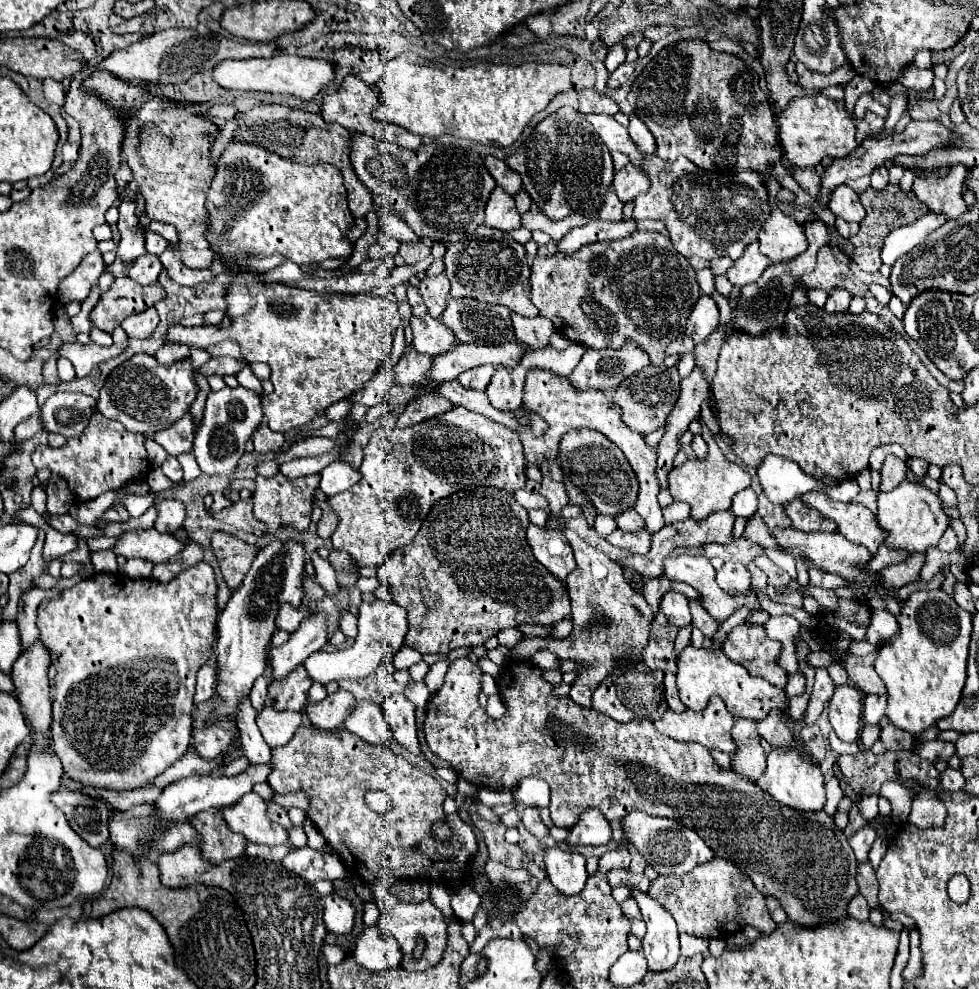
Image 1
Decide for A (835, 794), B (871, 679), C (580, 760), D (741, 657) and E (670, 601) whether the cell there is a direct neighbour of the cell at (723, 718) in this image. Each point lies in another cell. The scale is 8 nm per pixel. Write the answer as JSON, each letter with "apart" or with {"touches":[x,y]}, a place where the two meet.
{"A":"apart","B":"apart","C":{"touches":[679,740]},"D":"apart","E":"apart"}

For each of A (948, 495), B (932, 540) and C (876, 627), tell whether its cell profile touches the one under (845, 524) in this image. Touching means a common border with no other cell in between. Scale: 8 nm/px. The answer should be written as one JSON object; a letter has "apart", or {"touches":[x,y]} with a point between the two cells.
{"A":"apart","B":{"touches":[881,527]},"C":"apart"}

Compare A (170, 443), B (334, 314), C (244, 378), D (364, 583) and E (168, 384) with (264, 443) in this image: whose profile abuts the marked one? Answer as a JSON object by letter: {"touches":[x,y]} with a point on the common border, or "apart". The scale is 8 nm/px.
{"A":"apart","B":{"touches":[271,428]},"C":"apart","D":"apart","E":"apart"}

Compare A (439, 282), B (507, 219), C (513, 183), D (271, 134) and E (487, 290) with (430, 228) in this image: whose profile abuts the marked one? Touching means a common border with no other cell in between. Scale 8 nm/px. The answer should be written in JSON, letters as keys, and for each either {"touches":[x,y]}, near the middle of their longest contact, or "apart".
{"A":"apart","B":{"touches":[486,204]},"C":{"touches":[489,172]},"D":{"touches":[355,172]},"E":{"touches":[466,234]}}

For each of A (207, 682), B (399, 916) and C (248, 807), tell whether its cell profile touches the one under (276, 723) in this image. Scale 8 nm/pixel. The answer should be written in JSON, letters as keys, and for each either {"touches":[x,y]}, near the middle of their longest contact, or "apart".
{"A":"apart","B":{"touches":[291,738]},"C":"apart"}

